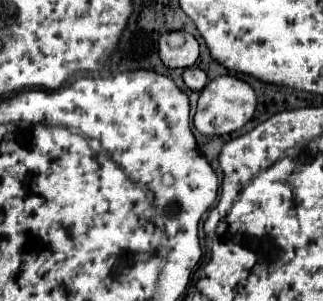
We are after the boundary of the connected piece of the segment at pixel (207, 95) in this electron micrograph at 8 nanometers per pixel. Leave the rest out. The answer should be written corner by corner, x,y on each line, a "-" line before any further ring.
220,75
200,91
198,109
194,115
194,127
202,135
228,135
242,129
252,119
254,109
256,109
254,89
236,75

